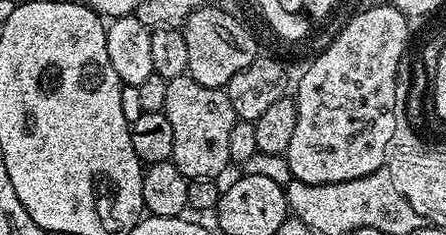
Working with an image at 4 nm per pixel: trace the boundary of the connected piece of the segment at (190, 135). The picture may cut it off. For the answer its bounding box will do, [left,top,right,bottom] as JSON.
[165,73,236,180]

